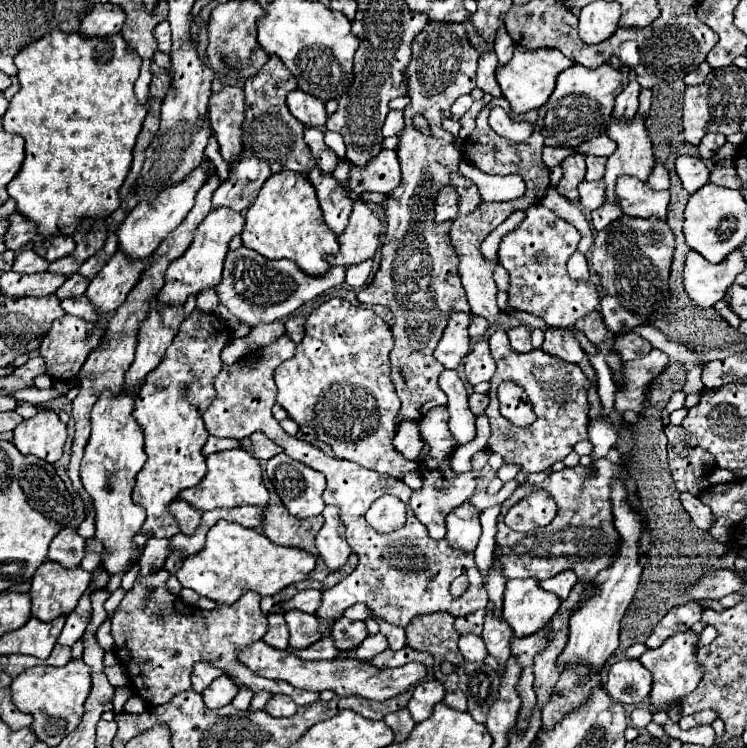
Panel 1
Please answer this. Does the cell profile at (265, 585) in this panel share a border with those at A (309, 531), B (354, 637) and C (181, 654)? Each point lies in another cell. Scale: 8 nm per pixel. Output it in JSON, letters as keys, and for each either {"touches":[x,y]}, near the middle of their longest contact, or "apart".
{"A":{"touches":[284,545]},"B":"apart","C":{"touches":[241,596]}}

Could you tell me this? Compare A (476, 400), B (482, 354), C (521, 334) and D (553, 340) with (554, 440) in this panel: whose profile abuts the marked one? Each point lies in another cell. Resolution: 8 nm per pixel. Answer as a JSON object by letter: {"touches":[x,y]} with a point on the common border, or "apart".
{"A":{"touches":[488,403]},"B":{"touches":[493,359]},"C":{"touches":[512,347]},"D":{"touches":[558,357]}}

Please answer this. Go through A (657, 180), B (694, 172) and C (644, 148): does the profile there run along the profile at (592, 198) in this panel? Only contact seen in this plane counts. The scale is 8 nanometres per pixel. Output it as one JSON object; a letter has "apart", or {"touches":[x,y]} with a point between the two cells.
{"A":"apart","B":"apart","C":{"touches":[603,191]}}

